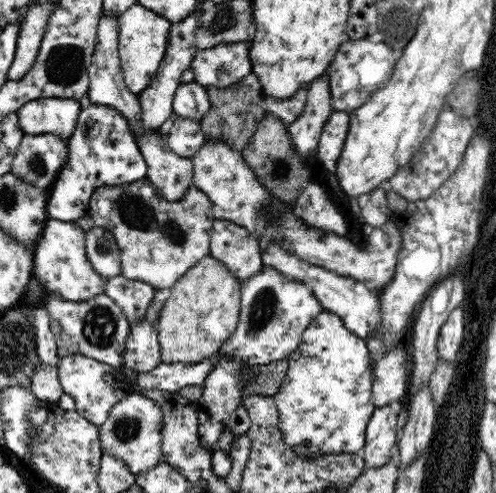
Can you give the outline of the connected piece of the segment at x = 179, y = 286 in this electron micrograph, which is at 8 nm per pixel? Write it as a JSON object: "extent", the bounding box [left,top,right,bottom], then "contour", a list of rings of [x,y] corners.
{"extent":[155,255,242,364],"contour":[[[207,255],[192,265],[171,289],[155,324],[160,341],[162,364],[204,362],[219,352],[238,326],[242,284],[226,264]]]}

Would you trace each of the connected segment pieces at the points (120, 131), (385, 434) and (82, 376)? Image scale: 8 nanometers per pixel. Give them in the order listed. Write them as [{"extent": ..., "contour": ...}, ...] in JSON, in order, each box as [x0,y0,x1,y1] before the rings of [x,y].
[{"extent":[48,104,148,222],"contour":[[[91,104],[78,114],[78,124],[67,140],[68,160],[48,194],[49,218],[63,222],[78,221],[89,214],[88,200],[102,186],[120,186],[144,180],[148,176],[146,161],[130,131],[126,117],[108,106]]]},{"extent":[362,402,403,468],"contour":[[[392,402],[384,408],[377,408],[368,422],[366,428],[366,444],[362,453],[366,468],[380,468],[388,464],[396,454],[398,444],[398,416],[402,412],[403,405]]]},{"extent":[57,353,132,427],"contour":[[[81,353],[66,356],[57,368],[58,381],[62,383],[64,393],[69,394],[74,399],[78,416],[88,419],[99,427],[108,418],[110,409],[132,392],[122,371],[94,358],[83,356]]]}]

